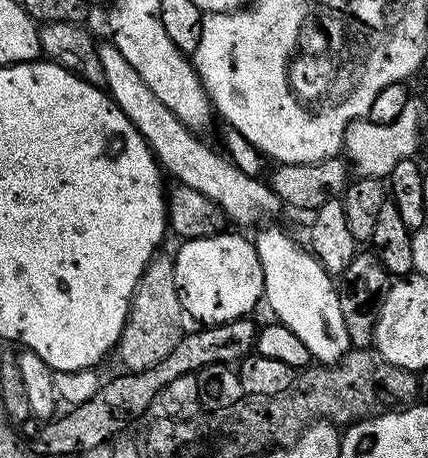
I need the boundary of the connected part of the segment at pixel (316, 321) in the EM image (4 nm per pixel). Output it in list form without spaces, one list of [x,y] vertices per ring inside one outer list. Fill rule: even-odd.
[[[264,227],[255,235],[255,246],[259,253],[259,265],[263,269],[263,299],[273,310],[272,318],[287,325],[287,329],[291,329],[291,333],[307,345],[310,356],[331,354],[333,343],[348,344],[347,324],[339,309],[334,276],[327,274],[320,261],[314,259],[302,244],[301,248],[287,232],[277,227]]]

